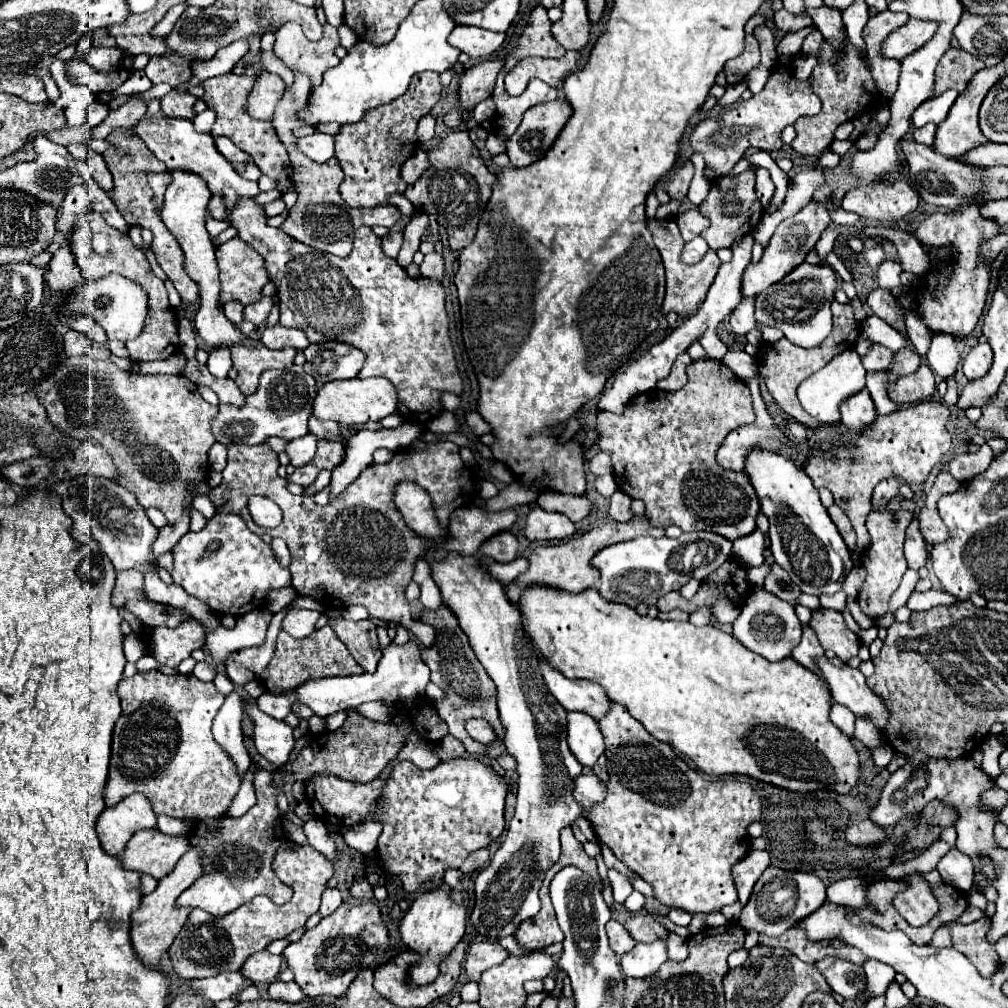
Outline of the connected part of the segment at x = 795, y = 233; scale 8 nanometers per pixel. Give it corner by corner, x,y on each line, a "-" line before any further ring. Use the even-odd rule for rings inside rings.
811,202
809,206
805,206
799,214
791,216
791,218
785,218
775,234
771,236
771,240
767,242
765,250
763,250
763,256
757,264
749,264
743,272
743,298
755,298
757,294
761,294
765,288
769,288
771,284
783,280
793,268
797,268
805,256
815,248
815,242
819,240
819,234
831,224
831,218
829,218
829,212
819,206
817,202

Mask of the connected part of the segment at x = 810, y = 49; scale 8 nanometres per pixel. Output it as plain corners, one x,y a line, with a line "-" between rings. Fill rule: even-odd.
816,28
812,33
810,33
802,44
802,50
806,54
817,53
821,43
824,41
823,35

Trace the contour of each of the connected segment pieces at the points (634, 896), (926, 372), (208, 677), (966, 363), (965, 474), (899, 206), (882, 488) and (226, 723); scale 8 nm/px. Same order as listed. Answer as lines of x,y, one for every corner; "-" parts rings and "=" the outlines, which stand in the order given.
631,892
629,898
623,902
625,910
629,910
629,912
639,912
643,908
643,904
645,904
645,896
641,892
=
921,364
917,372
897,378
889,384
891,402
899,404
917,404
933,398
935,394
935,376
927,364
=
205,660
205,662
197,662
193,668
193,676
203,680
203,682
211,682
215,678
215,664
=
977,344
969,350
969,354
963,358
963,374
969,380
983,378
993,364
993,350
989,344
=
983,444
981,448
975,454
961,454
961,456
955,456
951,462
949,462
949,472
953,474
955,480
959,482
969,482
971,478
979,476
983,470
987,470
987,466
991,464
993,460
993,452
989,448
989,444
=
869,184
853,188
841,200
841,207
869,222
891,222
907,216
919,204
917,192
905,184
=
887,478
887,480
879,482
879,486
875,486
873,496
871,496
873,508
883,510
897,496
897,488
899,488
899,480
895,480
895,478
=
237,692
225,698
225,704
221,706
219,714
213,722
213,736
219,744
223,744
223,750
227,750
227,756
235,760
235,768
239,770
239,778
243,780
245,772
251,766
251,758
243,746
243,732
241,732
241,698

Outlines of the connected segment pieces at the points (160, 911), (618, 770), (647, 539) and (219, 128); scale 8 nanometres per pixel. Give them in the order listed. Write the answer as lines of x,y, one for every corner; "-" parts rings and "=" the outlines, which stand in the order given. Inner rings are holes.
191,846
183,854
183,858
177,862
175,870
171,874
167,874
165,878
161,878
159,886
151,894
141,898
139,910
135,910
135,914
131,914
131,944
133,944
133,950
135,950
137,958
141,958
141,962
145,962
149,966
157,966
163,952
169,950
169,946
173,944
175,936
179,934
179,930
183,928
183,924
185,924
185,920
191,912
191,908
175,908
175,900
199,876
203,876
201,854
195,846
=
611,704
611,710
599,726
605,736
607,772
611,780
607,782
607,798
589,810
589,822
597,838
603,840
625,866
651,884
661,904
681,908
667,914
677,926
689,926
691,914
711,914
727,904
735,904
737,888
731,878
731,868
749,852
751,838
747,826
761,818
761,798
757,792
745,782
717,780
695,770
679,758
669,744
655,740
621,704
=
691,532
691,534
681,534
679,538
641,536
621,544
611,544
603,548
599,554
595,554
593,558
593,566
599,570
599,578
601,578
599,594
607,602
619,602
631,608
635,608
637,604
653,606
663,594
679,590
691,578
699,578
699,580
707,578
723,562
733,558
731,548
733,544
727,538
717,536
713,532
-
701,540
703,540
703,564
697,570
687,572
683,566
683,552
689,544
701,542
=
247,64
245,72
241,76
229,72
209,78
201,84
203,90
205,90
203,102
207,104
207,108
211,108
217,114
217,122
213,124
211,134
213,134
213,138
227,136
229,140
235,142
235,146
239,146
243,152
251,154
251,158
255,160
255,164
259,166
259,170
263,174
267,174
271,180
275,180
277,182
275,188
281,194
285,194
289,190
295,190
295,184
293,184
293,178
291,178
291,162
289,162
287,150
279,142
279,138
277,138
275,128
271,126
271,122
255,120
255,118
251,118
247,114
247,96
249,96
251,88
253,88
255,78
257,78
255,66

